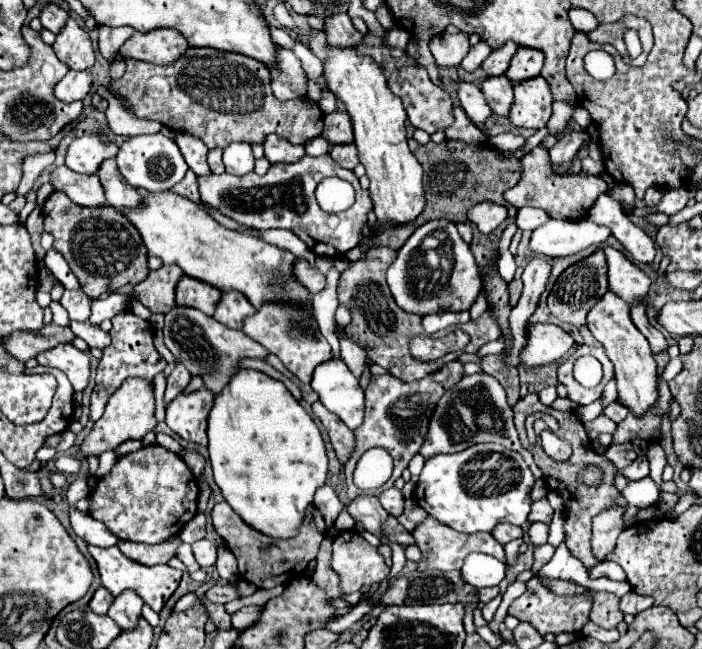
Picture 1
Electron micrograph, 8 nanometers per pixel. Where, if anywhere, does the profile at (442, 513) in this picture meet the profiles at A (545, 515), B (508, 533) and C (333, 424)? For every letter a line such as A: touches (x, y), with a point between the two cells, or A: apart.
A: touches (530, 511)
B: touches (505, 523)
C: apart

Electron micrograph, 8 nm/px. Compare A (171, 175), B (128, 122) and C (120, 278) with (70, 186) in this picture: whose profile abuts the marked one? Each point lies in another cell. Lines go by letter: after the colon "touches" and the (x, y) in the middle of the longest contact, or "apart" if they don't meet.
A: apart
B: apart
C: touches (78, 203)

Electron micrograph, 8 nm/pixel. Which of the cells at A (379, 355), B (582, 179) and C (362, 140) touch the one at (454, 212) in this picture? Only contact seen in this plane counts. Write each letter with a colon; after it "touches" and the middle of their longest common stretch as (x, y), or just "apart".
A: touches (388, 246)
B: touches (516, 183)
C: touches (422, 188)

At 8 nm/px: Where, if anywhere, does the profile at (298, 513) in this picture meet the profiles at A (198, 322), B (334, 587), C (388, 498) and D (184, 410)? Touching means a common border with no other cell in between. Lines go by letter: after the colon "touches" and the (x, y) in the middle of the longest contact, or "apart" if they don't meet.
A: touches (229, 382)
B: apart
C: apart
D: touches (207, 422)

